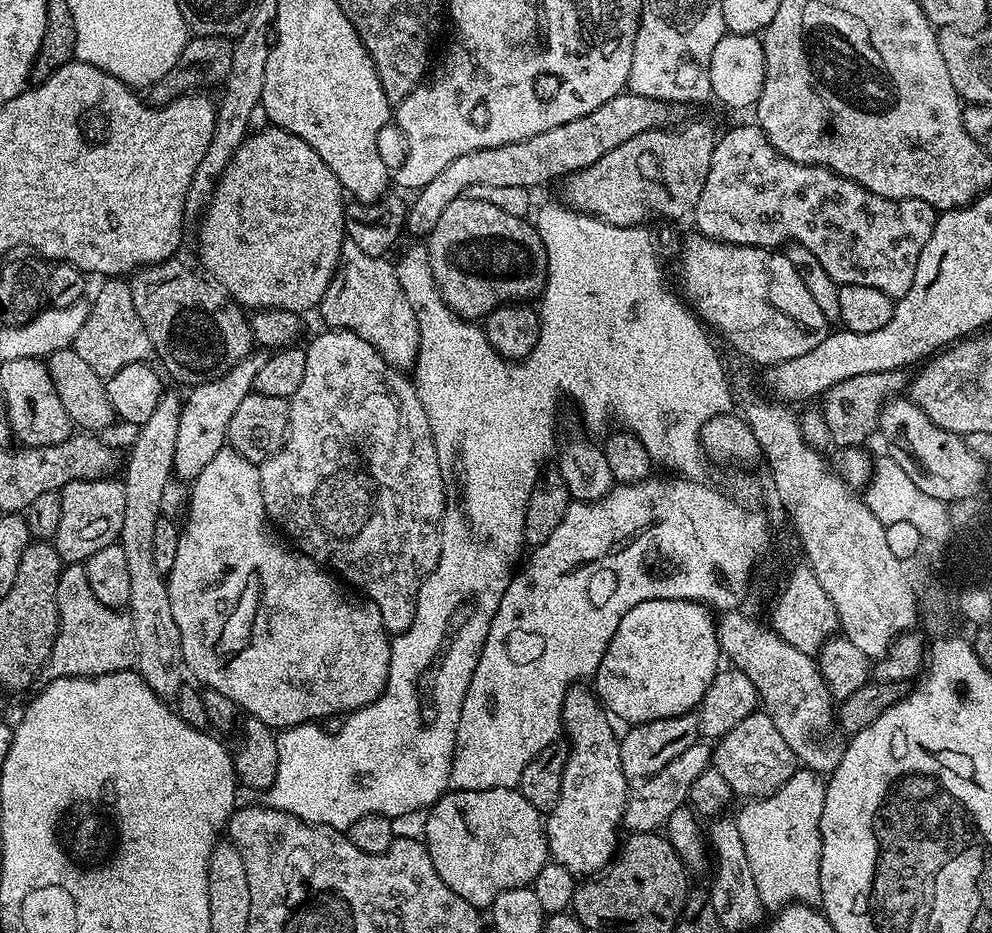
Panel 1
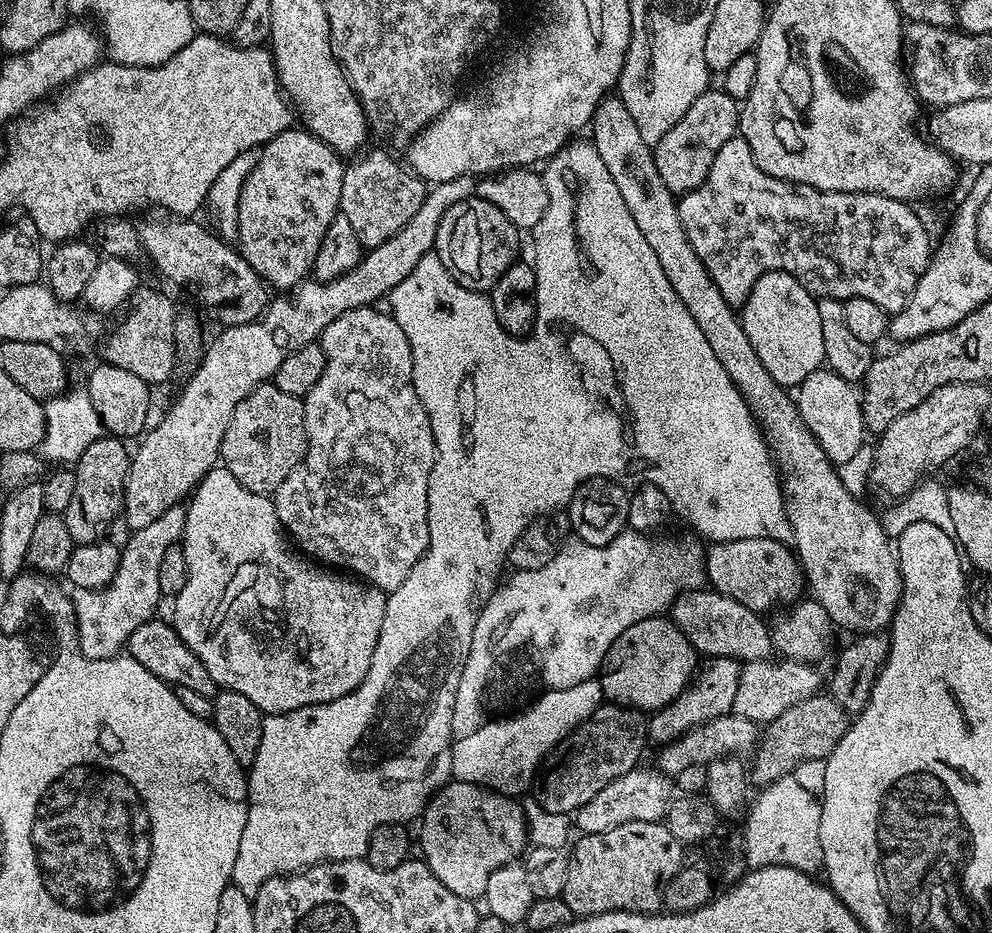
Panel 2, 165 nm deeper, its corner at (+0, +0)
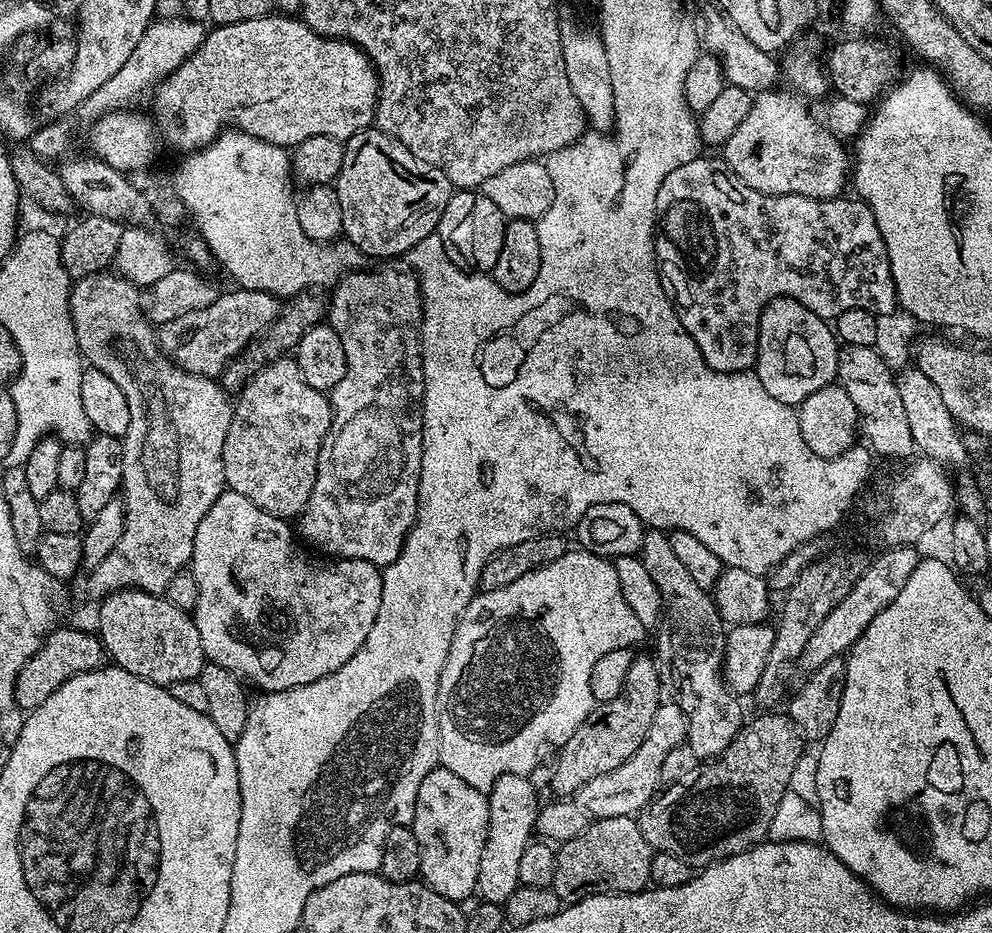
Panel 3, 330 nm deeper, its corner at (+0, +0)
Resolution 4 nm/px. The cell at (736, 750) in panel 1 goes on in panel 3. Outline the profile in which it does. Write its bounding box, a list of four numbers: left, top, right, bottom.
[576,702,687,820]

